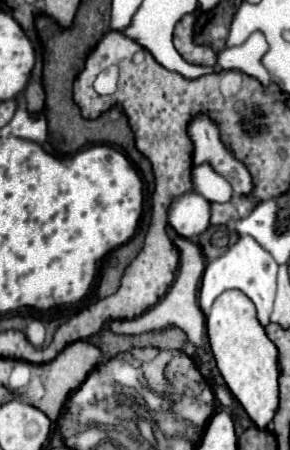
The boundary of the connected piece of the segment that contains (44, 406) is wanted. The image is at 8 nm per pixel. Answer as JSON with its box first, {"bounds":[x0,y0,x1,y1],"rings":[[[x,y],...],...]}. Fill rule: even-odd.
{"bounds":[33,341,101,423],"rings":[[[75,341],[75,343],[67,345],[51,363],[33,365],[33,375],[39,375],[43,379],[43,385],[45,385],[45,395],[43,395],[43,399],[39,403],[35,403],[35,407],[41,409],[55,423],[59,419],[67,399],[71,397],[71,393],[81,387],[81,383],[99,365],[99,361],[101,361],[101,351],[93,343],[89,343],[89,341]]]}

